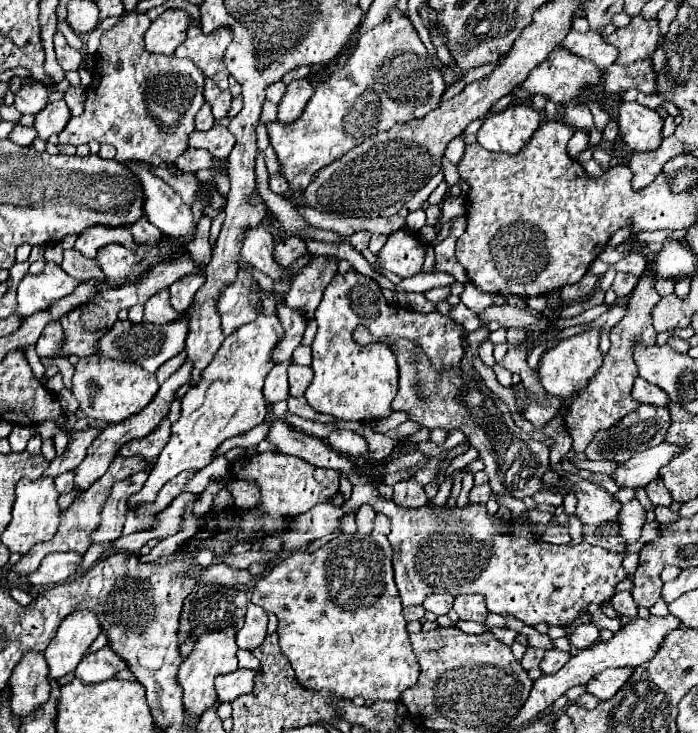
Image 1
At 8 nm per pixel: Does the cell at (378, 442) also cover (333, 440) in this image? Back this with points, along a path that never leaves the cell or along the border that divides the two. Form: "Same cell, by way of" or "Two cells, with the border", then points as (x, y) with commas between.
Two cells, with the border (325, 440), (329, 437), (330, 433), (338, 429), (355, 431), (367, 441), (369, 453), (367, 458)

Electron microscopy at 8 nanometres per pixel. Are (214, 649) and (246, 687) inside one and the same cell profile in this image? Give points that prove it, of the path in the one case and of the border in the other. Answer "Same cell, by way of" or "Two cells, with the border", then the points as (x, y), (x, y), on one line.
Two cells, with the border (217, 700), (217, 691), (215, 688), (216, 677), (221, 674), (233, 673), (234, 671), (236, 671), (236, 669), (239, 669)

